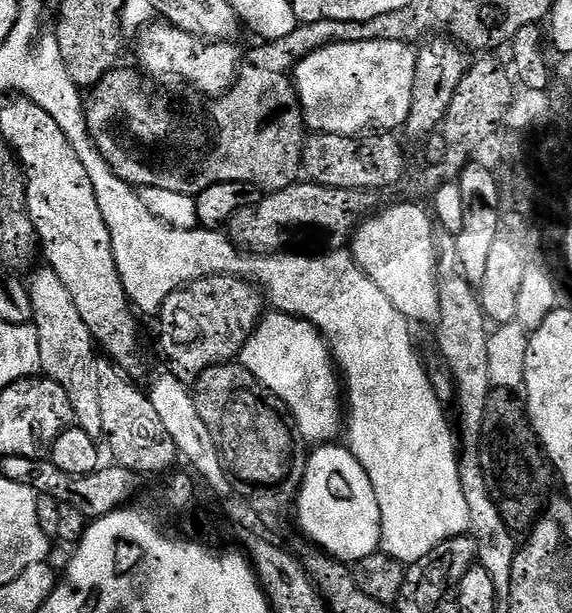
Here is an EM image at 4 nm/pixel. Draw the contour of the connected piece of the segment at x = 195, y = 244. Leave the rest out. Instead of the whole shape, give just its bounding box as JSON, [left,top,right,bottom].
[65,83,471,566]

